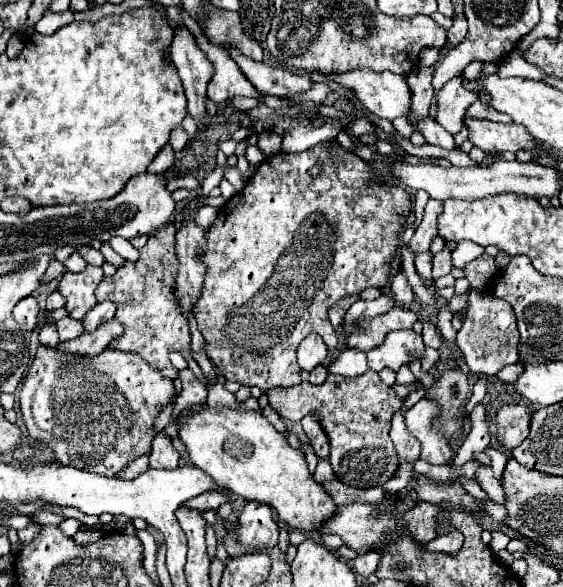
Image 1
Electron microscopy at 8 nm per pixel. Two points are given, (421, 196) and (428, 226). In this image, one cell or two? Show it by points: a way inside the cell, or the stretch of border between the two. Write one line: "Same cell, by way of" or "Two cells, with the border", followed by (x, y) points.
Two cells, with the border (415, 230), (423, 221), (425, 206), (427, 206), (427, 202), (431, 199)

